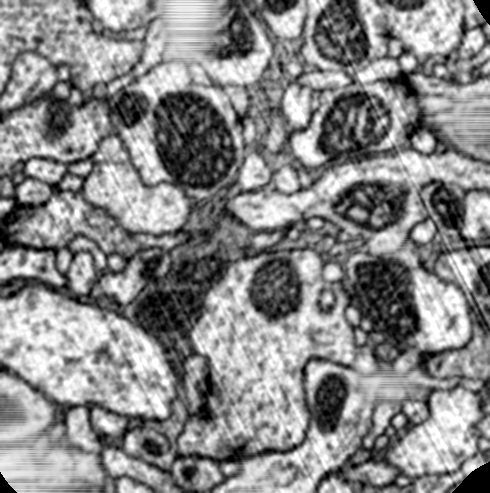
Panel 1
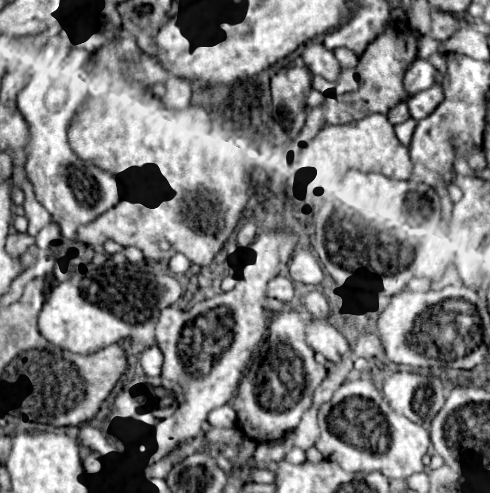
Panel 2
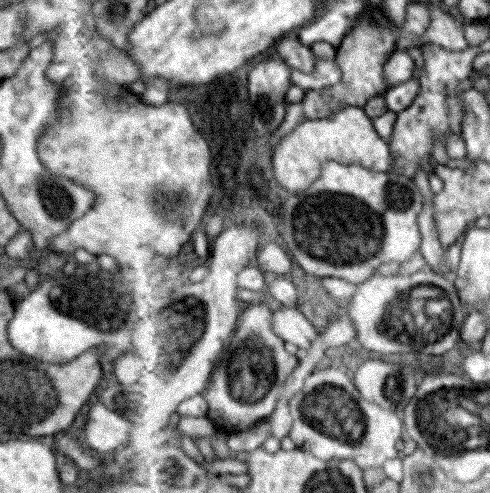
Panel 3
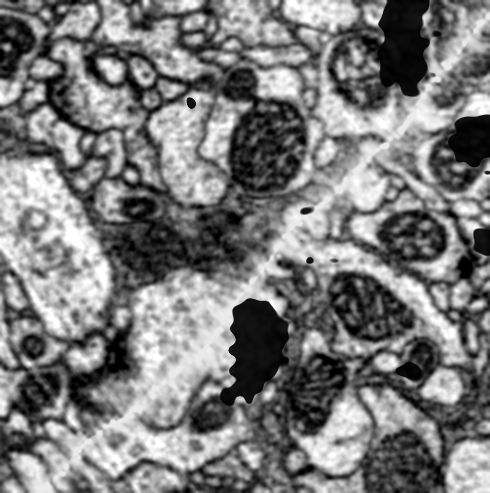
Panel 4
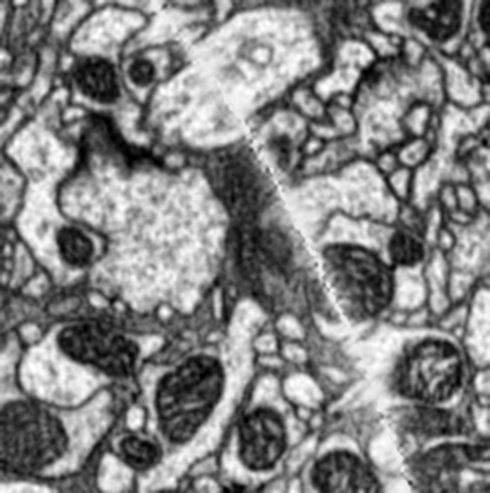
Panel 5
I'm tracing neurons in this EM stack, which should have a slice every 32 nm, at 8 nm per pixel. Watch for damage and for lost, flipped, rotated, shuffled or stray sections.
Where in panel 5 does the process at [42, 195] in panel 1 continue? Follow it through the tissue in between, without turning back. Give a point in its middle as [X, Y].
[418, 120]

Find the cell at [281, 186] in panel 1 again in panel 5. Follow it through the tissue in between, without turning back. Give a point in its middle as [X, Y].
[267, 343]

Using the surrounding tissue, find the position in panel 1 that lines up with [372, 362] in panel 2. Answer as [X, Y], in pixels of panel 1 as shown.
[286, 61]

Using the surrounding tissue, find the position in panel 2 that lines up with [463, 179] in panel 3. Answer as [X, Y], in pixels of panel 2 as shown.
[483, 188]

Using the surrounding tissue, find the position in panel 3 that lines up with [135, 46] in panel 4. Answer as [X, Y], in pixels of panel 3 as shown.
[426, 88]

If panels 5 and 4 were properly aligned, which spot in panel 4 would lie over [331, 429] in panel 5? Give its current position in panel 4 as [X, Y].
[409, 166]

